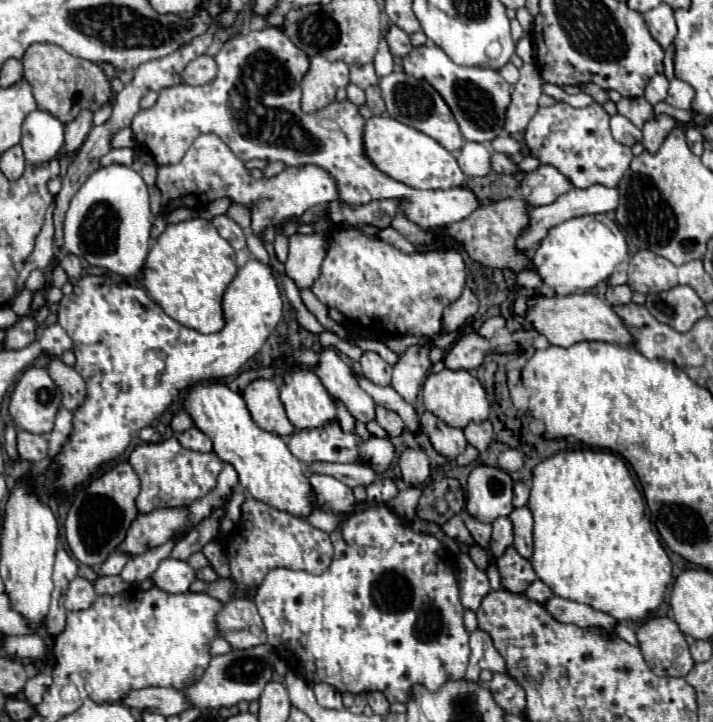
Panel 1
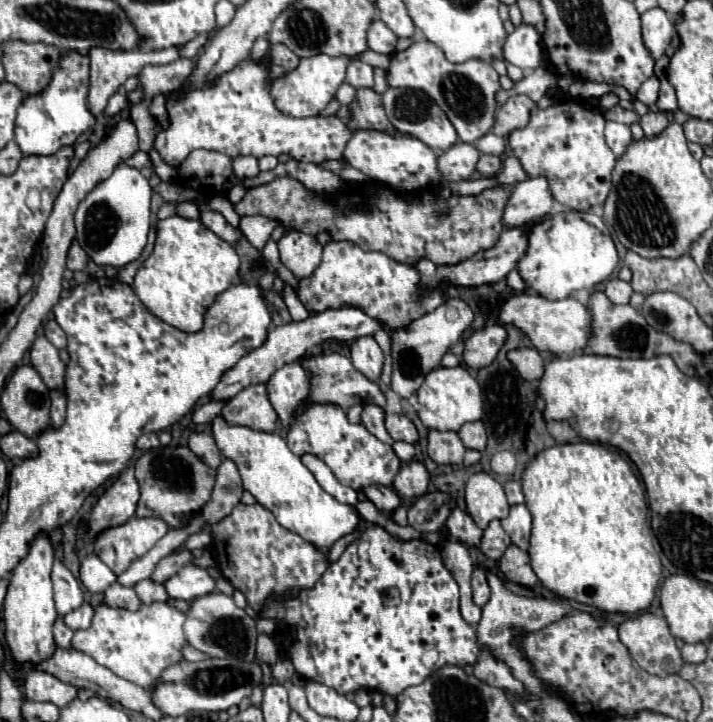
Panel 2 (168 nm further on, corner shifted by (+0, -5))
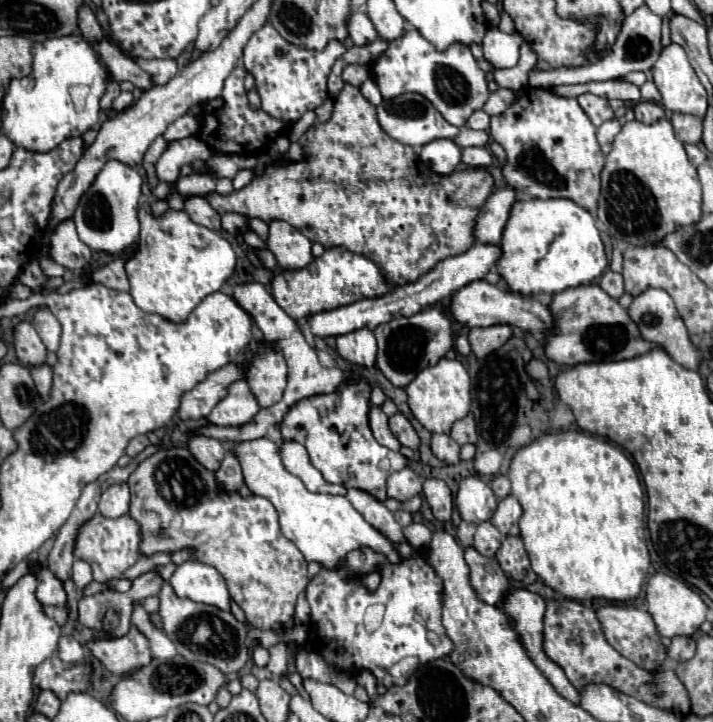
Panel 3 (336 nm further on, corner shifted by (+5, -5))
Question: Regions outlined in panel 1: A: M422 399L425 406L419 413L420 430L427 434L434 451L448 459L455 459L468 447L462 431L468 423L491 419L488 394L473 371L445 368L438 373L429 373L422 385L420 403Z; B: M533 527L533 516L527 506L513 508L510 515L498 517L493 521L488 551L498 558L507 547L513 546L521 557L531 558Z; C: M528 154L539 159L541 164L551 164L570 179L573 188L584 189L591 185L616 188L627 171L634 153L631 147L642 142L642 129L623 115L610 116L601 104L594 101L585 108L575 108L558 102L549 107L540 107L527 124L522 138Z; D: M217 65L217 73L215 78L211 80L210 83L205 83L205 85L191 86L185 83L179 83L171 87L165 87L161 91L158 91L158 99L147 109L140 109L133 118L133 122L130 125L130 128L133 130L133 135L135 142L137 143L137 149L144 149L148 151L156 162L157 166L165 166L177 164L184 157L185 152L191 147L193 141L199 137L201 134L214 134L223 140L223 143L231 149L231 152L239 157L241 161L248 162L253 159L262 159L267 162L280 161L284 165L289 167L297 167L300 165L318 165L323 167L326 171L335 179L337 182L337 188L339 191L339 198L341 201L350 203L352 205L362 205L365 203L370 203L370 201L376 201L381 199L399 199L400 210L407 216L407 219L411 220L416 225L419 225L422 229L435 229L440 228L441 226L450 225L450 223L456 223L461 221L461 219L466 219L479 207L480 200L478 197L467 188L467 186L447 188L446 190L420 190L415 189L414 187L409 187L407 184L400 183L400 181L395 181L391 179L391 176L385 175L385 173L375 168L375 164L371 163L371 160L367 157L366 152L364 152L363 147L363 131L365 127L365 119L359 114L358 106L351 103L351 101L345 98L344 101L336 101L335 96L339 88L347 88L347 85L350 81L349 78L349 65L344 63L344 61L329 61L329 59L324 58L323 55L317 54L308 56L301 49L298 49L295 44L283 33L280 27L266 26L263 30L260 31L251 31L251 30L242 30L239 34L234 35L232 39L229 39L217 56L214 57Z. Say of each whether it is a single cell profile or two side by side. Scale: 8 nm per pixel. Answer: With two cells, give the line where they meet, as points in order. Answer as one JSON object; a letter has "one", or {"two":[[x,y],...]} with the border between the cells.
{"A":{"two":[[423,410],[429,410],[446,424],[458,427],[461,430]]},"B":{"two":[[508,516],[512,525],[512,545]]},"C":{"two":[[610,116],[609,127],[612,136],[630,148]]},"D":{"two":[[310,56],[307,70],[299,83],[300,108],[304,112],[312,112],[335,100]]}}

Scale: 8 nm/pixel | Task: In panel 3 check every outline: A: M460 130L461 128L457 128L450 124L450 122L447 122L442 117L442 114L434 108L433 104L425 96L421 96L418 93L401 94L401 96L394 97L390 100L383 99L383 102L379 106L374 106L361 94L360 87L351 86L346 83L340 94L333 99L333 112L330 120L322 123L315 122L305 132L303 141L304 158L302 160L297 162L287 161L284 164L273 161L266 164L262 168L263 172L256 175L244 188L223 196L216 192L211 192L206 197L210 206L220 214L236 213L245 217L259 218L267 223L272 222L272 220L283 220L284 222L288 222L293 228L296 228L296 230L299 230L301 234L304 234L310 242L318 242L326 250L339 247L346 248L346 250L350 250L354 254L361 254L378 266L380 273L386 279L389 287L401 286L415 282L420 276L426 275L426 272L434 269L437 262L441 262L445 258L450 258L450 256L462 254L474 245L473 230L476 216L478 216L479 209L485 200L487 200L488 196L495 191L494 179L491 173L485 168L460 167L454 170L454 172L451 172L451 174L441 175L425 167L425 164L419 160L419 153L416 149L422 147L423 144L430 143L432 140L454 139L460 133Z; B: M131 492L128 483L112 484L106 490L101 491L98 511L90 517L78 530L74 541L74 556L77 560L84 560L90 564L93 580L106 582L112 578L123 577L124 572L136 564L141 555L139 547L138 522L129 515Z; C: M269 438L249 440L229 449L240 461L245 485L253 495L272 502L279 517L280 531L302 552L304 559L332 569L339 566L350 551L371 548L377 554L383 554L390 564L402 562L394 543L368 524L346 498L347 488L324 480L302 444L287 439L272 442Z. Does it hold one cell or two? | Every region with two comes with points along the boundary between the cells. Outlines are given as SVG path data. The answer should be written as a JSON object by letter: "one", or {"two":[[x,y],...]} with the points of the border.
{"A":{"two":[[377,106],[375,112],[379,126],[393,139],[416,148]]},"B":{"two":[[98,511],[109,517],[128,514]]},"C":{"two":[[278,440],[278,455],[281,463],[311,491],[345,495]]}}

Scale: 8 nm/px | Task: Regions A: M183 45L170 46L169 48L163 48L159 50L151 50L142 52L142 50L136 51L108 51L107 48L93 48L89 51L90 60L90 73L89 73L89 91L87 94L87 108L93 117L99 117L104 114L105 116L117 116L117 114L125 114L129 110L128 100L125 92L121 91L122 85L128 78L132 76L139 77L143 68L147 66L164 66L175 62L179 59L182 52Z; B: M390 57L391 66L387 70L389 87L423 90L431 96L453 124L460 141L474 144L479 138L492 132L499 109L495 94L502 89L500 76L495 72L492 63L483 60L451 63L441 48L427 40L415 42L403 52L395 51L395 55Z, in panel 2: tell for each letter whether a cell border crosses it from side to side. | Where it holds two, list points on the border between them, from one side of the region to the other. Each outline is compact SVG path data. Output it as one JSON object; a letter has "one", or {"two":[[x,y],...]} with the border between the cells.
{"A":{"two":[[120,90],[118,89],[108,98],[103,113]]},"B":"one"}

